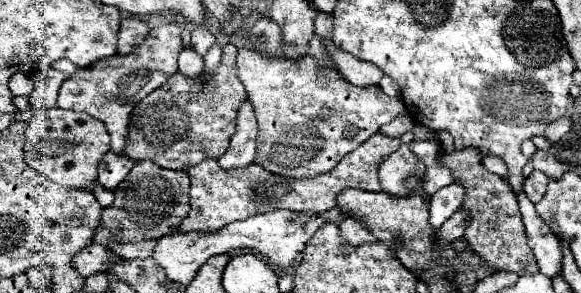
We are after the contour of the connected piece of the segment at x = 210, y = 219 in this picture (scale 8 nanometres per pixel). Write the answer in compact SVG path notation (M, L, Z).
M375 133L375 137L369 137L363 145L359 145L359 149L347 153L347 157L343 157L343 161L339 161L339 165L331 169L331 173L321 173L319 177L311 177L311 179L279 177L255 163L243 169L223 169L215 159L207 159L199 165L191 165L185 169L185 173L189 173L191 179L191 191L189 191L191 211L181 221L177 231L213 233L233 221L241 221L257 213L267 213L277 209L321 215L337 205L337 195L343 189L363 189L371 193L381 191L377 169L387 155L399 149L399 145L401 145L399 139L387 137L383 133Z

